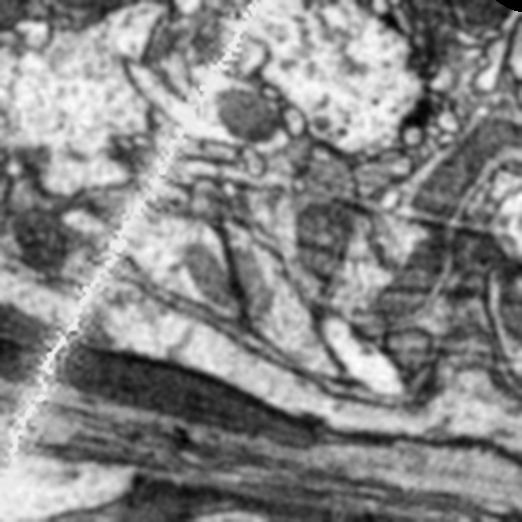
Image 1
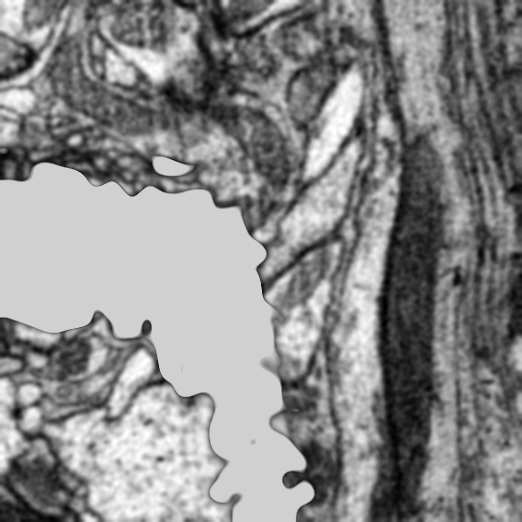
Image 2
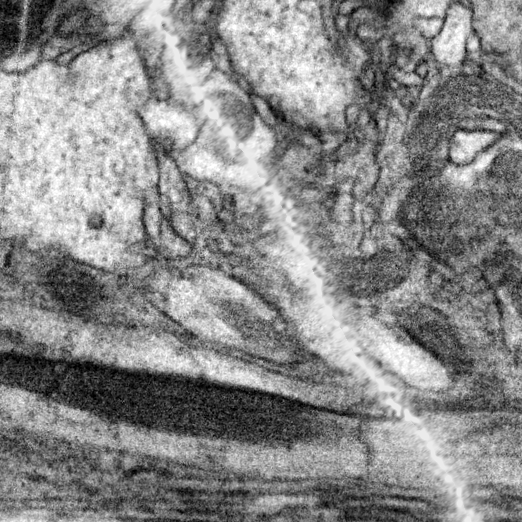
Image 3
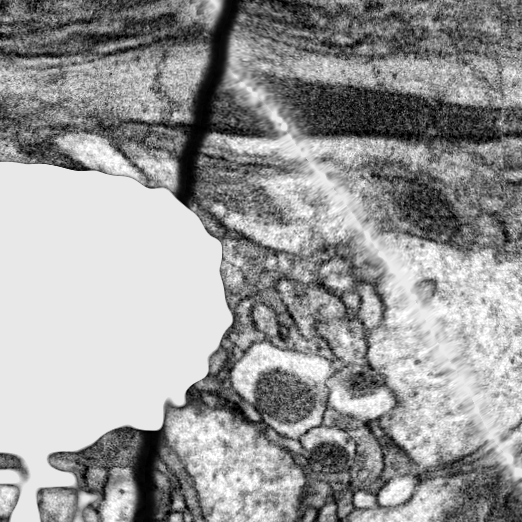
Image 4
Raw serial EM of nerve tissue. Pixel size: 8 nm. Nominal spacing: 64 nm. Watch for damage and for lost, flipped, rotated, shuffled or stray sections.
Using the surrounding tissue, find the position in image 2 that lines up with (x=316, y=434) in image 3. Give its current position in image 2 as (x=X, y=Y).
(x=429, y=184)

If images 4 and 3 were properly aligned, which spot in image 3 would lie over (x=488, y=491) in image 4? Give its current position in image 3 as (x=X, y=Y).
(x=68, y=13)

